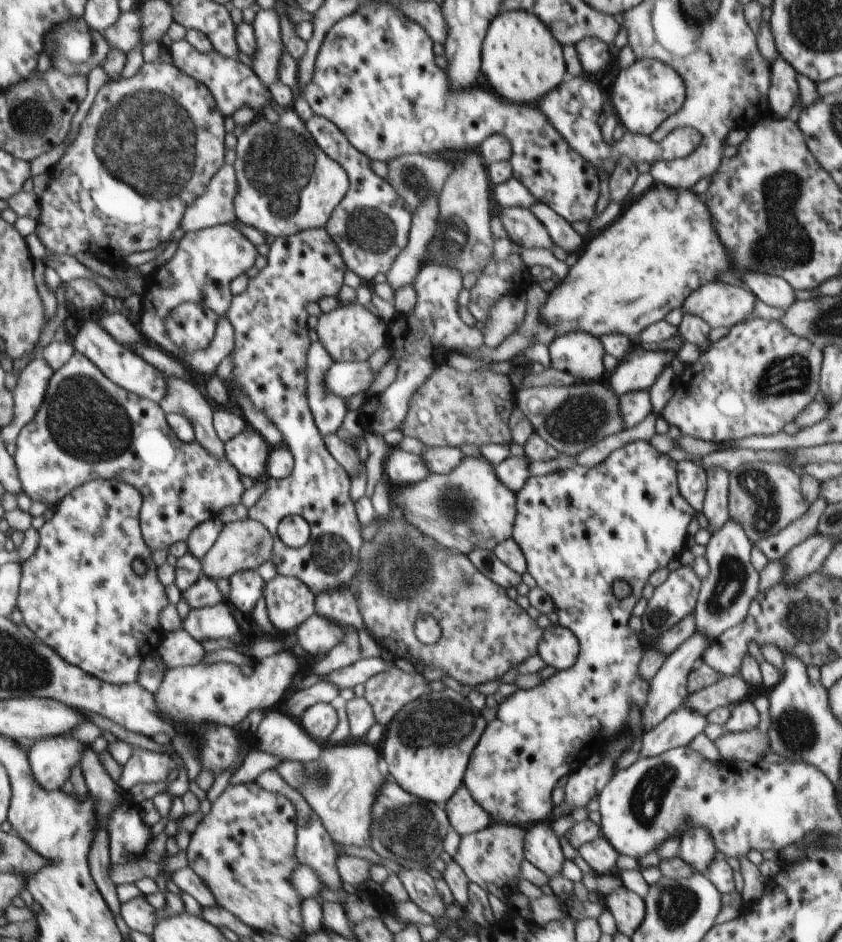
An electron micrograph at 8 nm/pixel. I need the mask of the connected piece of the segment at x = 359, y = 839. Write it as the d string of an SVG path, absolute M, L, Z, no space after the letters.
M360 742L324 747L317 759L302 763L304 780L298 792L320 817L335 843L370 847L373 807L387 781L380 772L380 757L373 745Z

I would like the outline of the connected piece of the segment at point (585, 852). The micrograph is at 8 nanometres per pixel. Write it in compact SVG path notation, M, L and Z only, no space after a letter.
M600 836L582 845L579 855L588 863L588 869L593 875L610 875L612 868L616 866L619 852L607 838Z

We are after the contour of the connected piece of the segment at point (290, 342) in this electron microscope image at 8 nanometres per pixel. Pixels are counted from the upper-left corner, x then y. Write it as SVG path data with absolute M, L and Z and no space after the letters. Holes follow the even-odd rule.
M325 228L306 229L286 238L269 239L270 252L266 267L255 278L249 280L248 288L233 298L228 318L237 331L237 345L233 348L234 370L227 382L229 388L239 384L248 394L256 408L266 412L266 416L278 426L284 434L284 442L293 454L295 465L292 474L302 474L300 488L316 486L312 502L286 502L288 506L258 506L258 502L248 509L248 518L260 521L273 535L273 555L278 574L298 578L315 595L342 589L350 592L350 584L359 569L361 548L364 542L355 502L351 497L351 478L344 467L328 452L323 436L316 426L307 401L307 380L305 379L305 362L307 350L311 344L308 335L308 302L319 301L324 297L338 297L345 282L347 266L343 261L339 246L333 241ZM290 515L300 515L311 526L310 540L300 548L286 546L277 535L279 522Z

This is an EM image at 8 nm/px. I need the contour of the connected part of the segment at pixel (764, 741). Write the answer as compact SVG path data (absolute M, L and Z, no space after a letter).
M758 728L739 733L724 731L715 740L715 745L722 761L731 764L742 761L755 763L762 760L766 752L771 751L768 733L761 732Z

